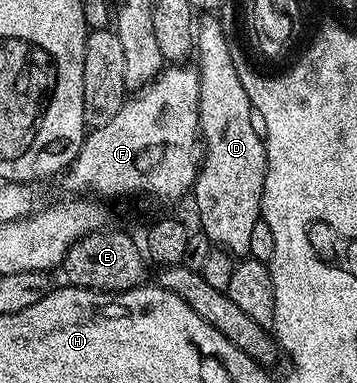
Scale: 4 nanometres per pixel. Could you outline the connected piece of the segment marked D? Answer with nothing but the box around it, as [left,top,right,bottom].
[191,17,267,257]

